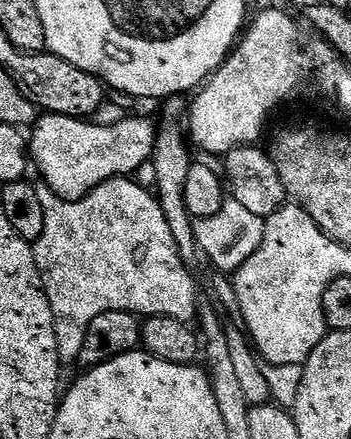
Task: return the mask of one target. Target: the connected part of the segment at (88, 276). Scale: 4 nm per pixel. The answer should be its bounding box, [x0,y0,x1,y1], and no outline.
[32,177,200,361]

